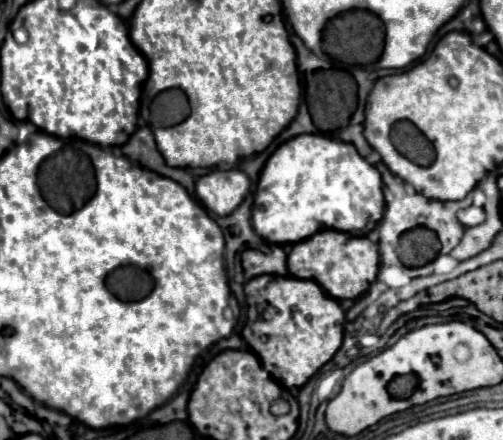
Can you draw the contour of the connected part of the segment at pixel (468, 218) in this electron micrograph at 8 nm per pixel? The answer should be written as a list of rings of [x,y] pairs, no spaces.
[[[468,206],[464,210],[458,212],[458,220],[464,224],[464,226],[478,226],[486,220],[486,212],[484,208],[478,208],[478,206]]]

